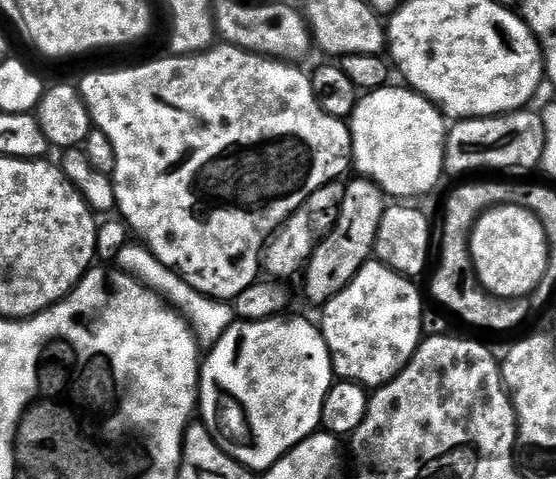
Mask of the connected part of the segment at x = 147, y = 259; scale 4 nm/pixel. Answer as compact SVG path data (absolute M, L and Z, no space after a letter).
M128 244L121 248L117 261L118 269L124 270L126 274L132 274L134 278L138 278L143 285L155 291L168 306L174 308L180 315L185 316L195 331L195 337L200 347L216 346L224 332L231 327L231 323L236 321L236 311L226 301L210 298L201 292L197 292L197 288L193 288L187 283L177 271L161 264L155 253L147 249L146 245L138 245Z

